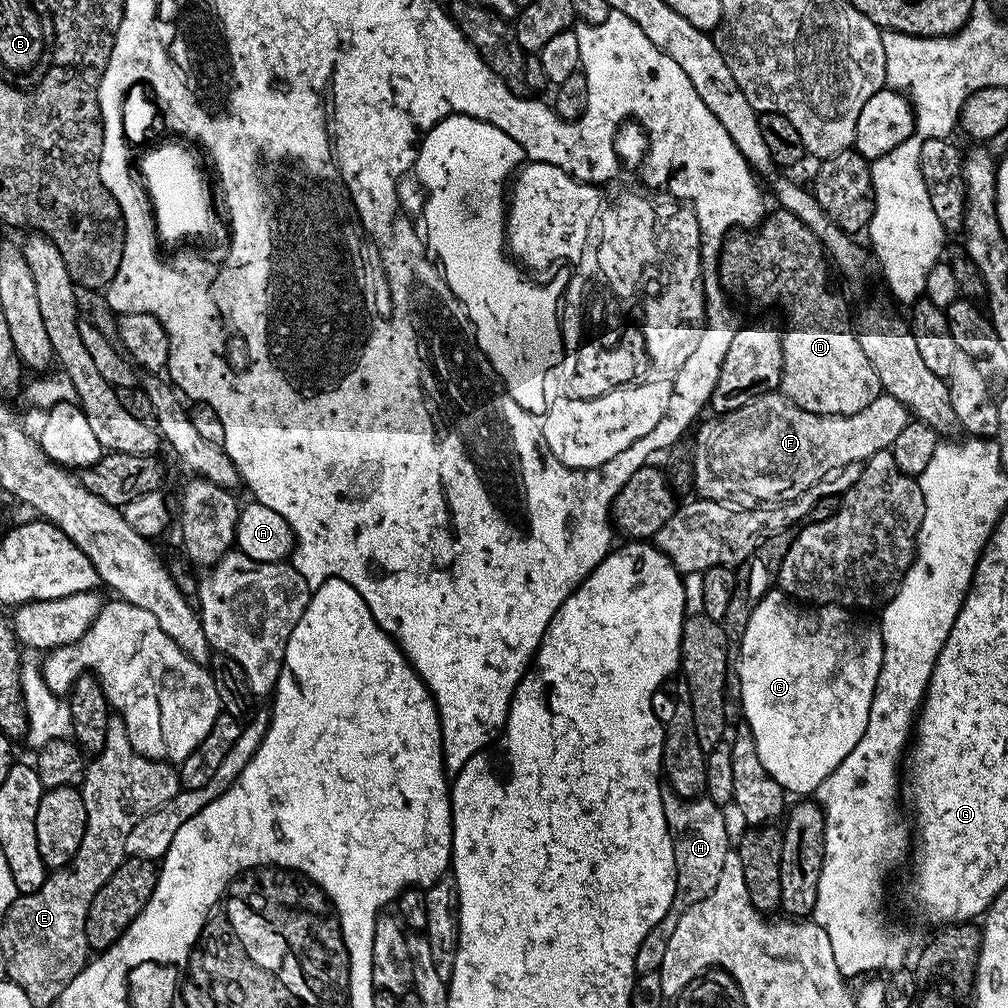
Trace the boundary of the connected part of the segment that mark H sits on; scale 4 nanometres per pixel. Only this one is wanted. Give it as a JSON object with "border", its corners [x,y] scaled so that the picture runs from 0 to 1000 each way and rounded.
{"border":[[[666,780],[656,781],[655,800],[661,815],[663,816],[663,828],[665,835],[669,839],[669,855],[671,856],[671,886],[665,894],[663,905],[655,911],[655,914],[648,917],[646,923],[639,927],[637,938],[631,940],[631,962],[636,964],[654,964],[657,958],[657,949],[661,946],[661,938],[665,936],[665,930],[669,928],[669,923],[673,919],[673,911],[685,899],[688,899],[696,891],[700,891],[712,879],[712,867],[716,867],[716,855],[724,847],[722,841],[722,817],[718,814],[719,803],[713,798],[701,792],[680,792],[674,790]]]}

